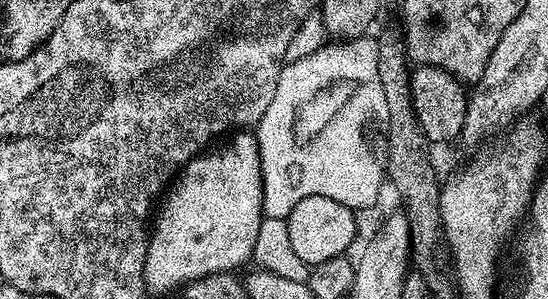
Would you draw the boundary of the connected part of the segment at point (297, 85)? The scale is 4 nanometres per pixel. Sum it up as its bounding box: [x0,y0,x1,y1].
[254,35,386,219]

